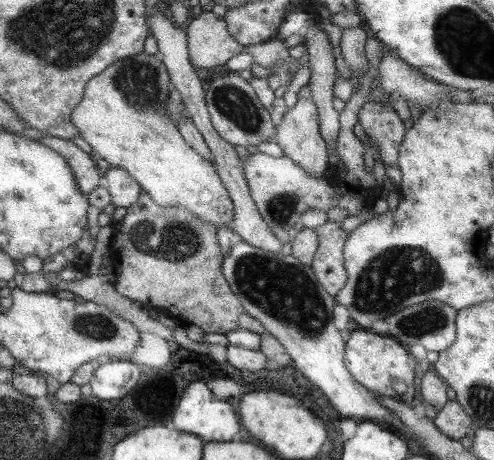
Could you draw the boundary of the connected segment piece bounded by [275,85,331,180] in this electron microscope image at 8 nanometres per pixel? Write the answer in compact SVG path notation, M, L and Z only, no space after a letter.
M307 85L300 88L294 106L282 114L277 131L275 144L281 148L283 157L301 167L310 177L323 180L331 178L328 172L327 144L322 139L318 122L318 107Z

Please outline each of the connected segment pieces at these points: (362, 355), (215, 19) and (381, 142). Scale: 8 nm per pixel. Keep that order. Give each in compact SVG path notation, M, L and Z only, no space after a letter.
M349 332L346 344L346 366L350 370L355 382L365 386L371 393L377 393L389 398L397 399L399 402L406 403L413 396L415 390L415 374L409 368L409 354L405 348L401 348L395 340L383 338L379 333L371 332Z
M202 11L183 27L188 59L194 67L211 69L223 66L226 60L243 52L243 46L225 30L225 21L211 11Z
M367 100L358 110L357 124L362 126L370 142L377 147L383 165L389 166L398 161L398 150L406 129L397 117L395 107L387 102Z

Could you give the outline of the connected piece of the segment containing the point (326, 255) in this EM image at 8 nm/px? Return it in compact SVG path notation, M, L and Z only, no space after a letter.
M326 220L325 224L313 228L318 234L318 249L314 252L311 270L317 275L323 290L335 296L346 284L346 269L342 265L342 248L346 244L347 232L339 229L339 223Z

